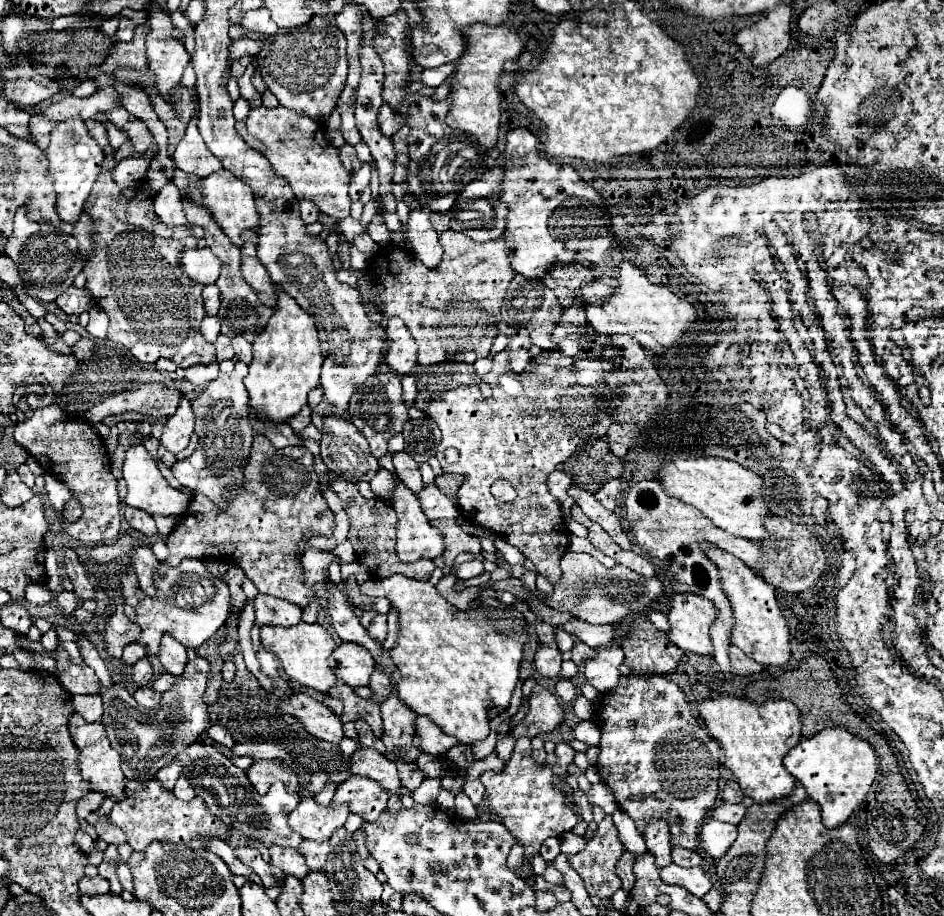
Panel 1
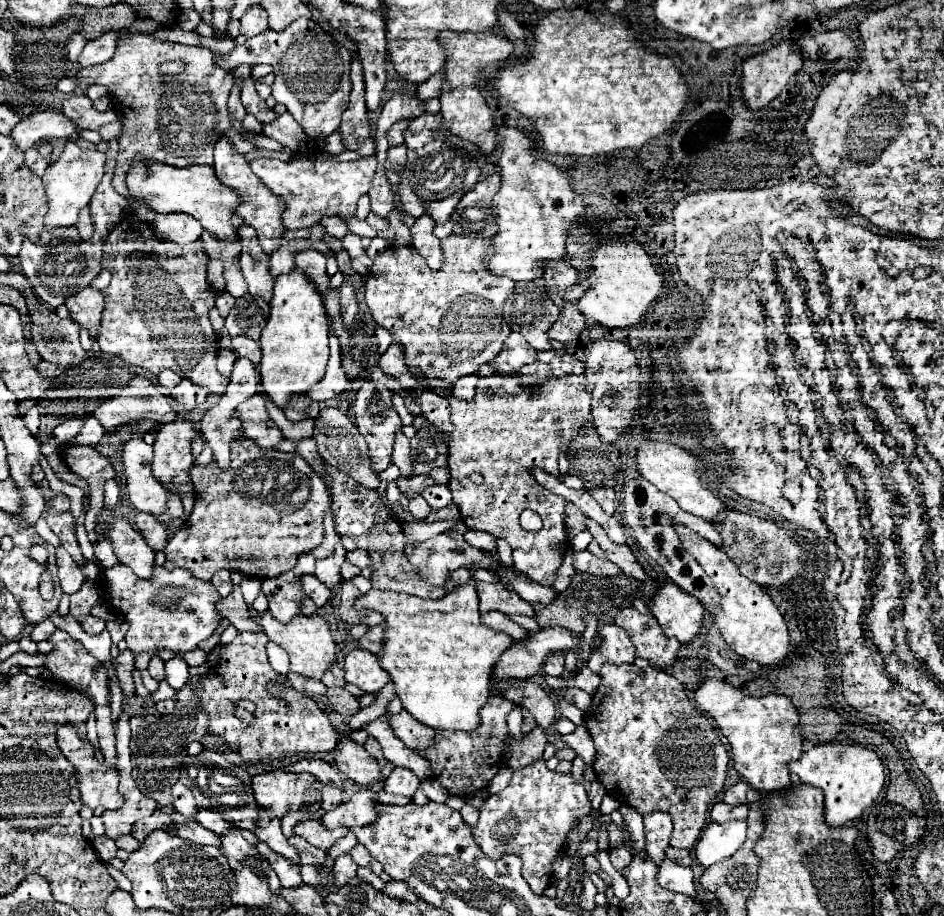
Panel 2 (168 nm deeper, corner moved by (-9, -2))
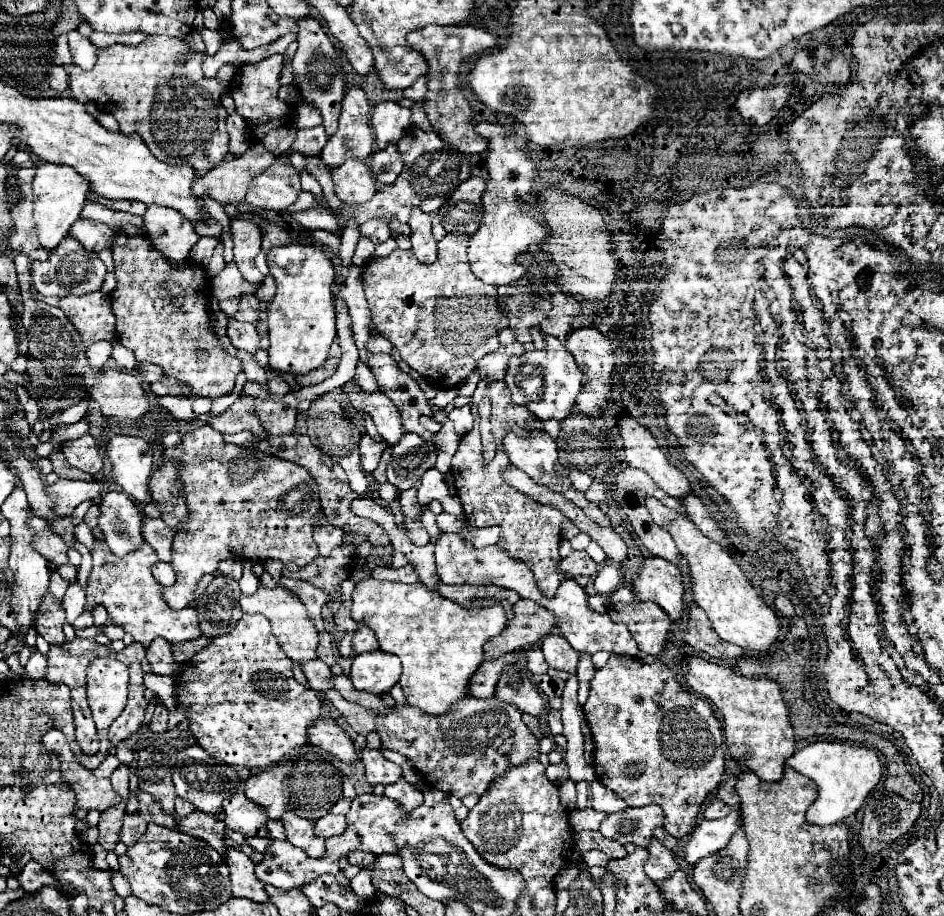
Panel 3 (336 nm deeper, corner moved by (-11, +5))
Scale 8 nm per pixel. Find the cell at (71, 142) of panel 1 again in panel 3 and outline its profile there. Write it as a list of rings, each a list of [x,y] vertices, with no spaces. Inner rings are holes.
[[[40,163],[36,167],[32,191],[34,191],[34,221],[38,239],[46,249],[54,249],[68,235],[70,225],[80,217],[80,209],[90,193],[90,185],[86,177],[82,177],[80,173],[76,173],[76,169],[68,165]]]

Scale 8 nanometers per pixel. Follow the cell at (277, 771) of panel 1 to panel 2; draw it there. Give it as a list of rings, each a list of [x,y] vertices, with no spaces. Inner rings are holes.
[[[274,770],[274,772],[266,772],[266,774],[258,774],[252,778],[252,790],[254,790],[254,798],[256,804],[270,812],[272,816],[282,818],[286,812],[290,810],[306,810],[306,812],[314,812],[322,806],[322,798],[320,798],[320,790],[322,790],[322,782],[308,774],[296,774],[296,772],[284,772],[284,770]]]

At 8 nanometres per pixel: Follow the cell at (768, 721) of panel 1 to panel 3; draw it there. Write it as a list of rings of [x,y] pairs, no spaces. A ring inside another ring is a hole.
[[[700,657],[690,659],[686,683],[694,693],[704,695],[720,709],[724,717],[726,745],[732,757],[762,781],[782,779],[784,761],[796,751],[796,739],[790,723],[790,709],[782,699],[778,683],[744,677],[736,668],[720,667]]]

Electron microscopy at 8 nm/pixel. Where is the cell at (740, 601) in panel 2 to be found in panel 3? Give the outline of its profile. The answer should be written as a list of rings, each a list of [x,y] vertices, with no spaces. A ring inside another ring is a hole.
[[[646,497],[646,505],[648,505],[648,511],[652,513],[652,519],[674,537],[676,547],[688,559],[690,575],[694,583],[692,587],[694,599],[706,611],[716,633],[724,641],[734,643],[742,649],[768,651],[770,645],[780,635],[780,615],[764,603],[764,599],[758,595],[758,591],[740,571],[740,565],[736,563],[736,559],[720,545],[708,541],[708,537],[704,537],[700,529],[686,515],[670,511],[654,497]]]

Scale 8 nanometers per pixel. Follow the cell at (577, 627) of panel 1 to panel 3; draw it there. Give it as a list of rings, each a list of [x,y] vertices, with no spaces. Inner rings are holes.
[[[510,651],[498,659],[484,661],[480,665],[480,669],[476,671],[476,677],[472,677],[472,695],[480,697],[480,699],[492,697],[494,689],[496,689],[496,681],[502,675],[504,667],[516,663],[520,657],[522,657],[522,651]]]

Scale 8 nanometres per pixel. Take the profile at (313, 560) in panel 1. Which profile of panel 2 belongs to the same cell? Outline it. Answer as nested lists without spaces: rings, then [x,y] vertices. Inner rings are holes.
[[[302,576],[300,580],[300,588],[304,590],[304,594],[313,600],[316,606],[324,606],[332,597],[331,590],[322,584],[316,576]]]

